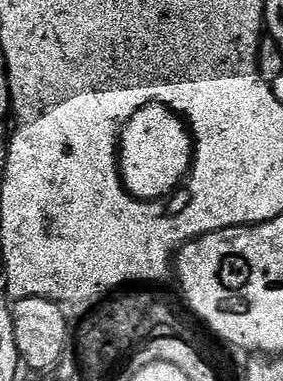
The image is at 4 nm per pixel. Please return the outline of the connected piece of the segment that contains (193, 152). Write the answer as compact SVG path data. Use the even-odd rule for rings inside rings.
M149 99L146 103L141 103L141 107L129 111L125 119L117 119L117 132L113 134L113 168L117 170L117 183L121 183L121 191L125 191L132 203L145 203L145 207L159 209L159 218L163 221L181 219L181 215L193 207L193 179L197 176L197 131L193 131L193 119L189 119L185 111L177 111L173 103L165 103L165 99Z

